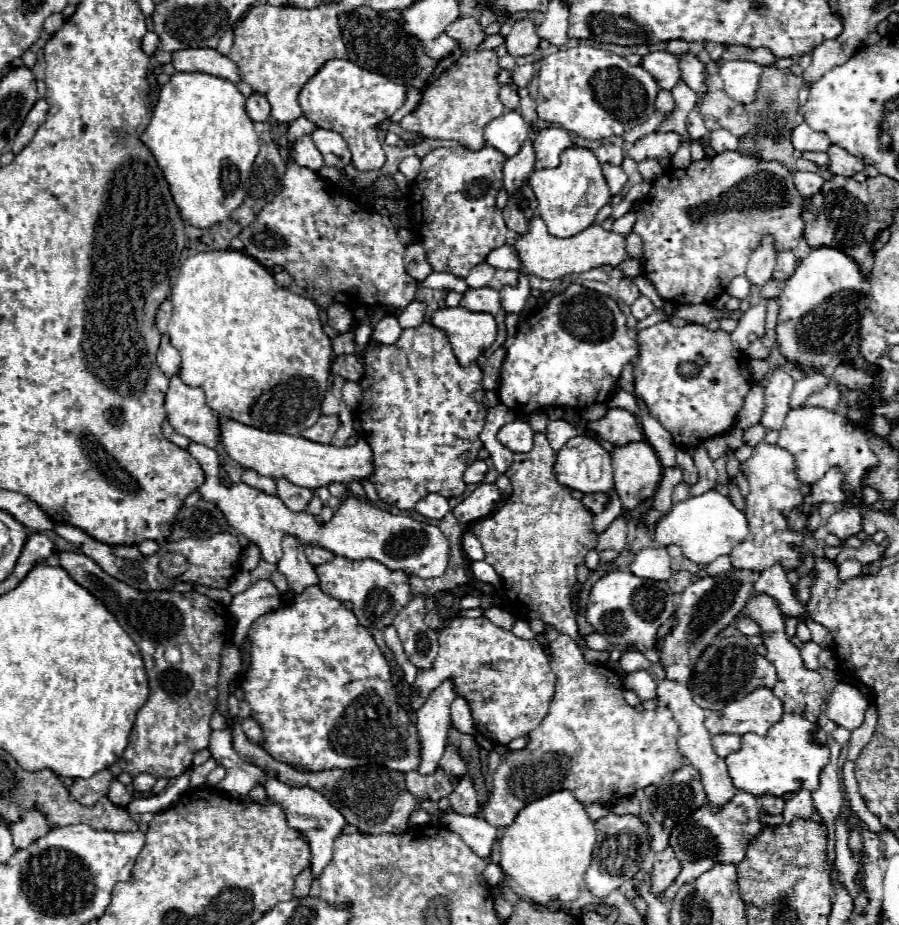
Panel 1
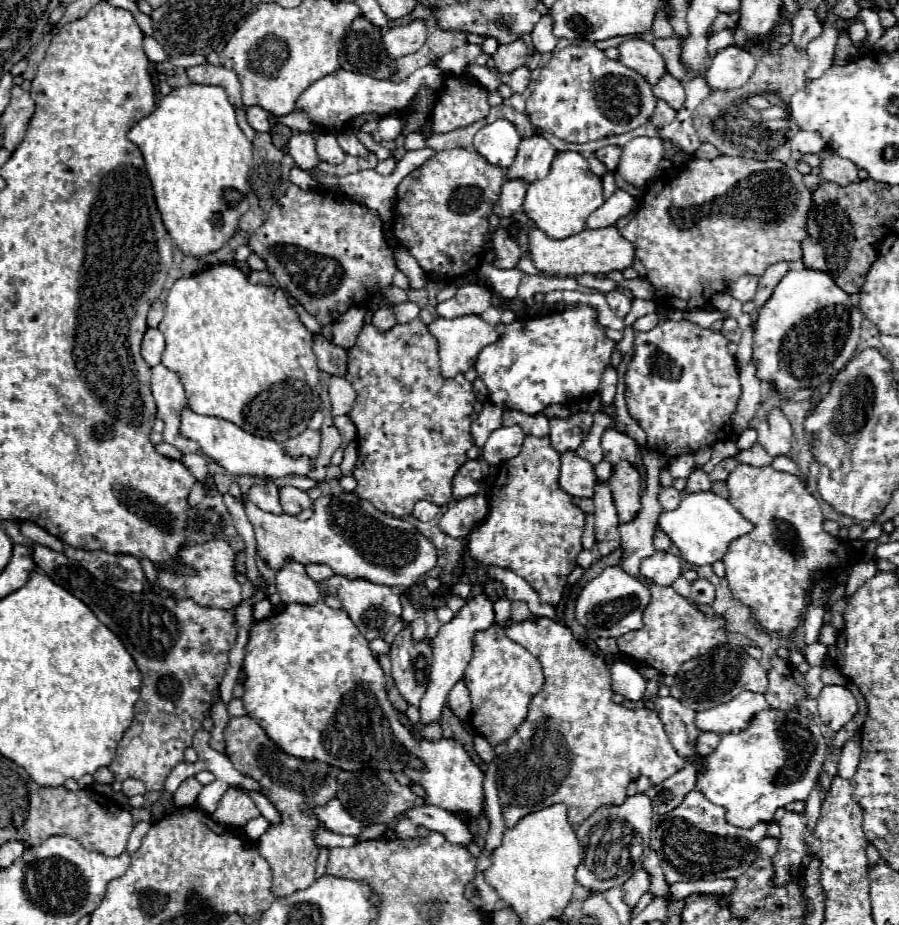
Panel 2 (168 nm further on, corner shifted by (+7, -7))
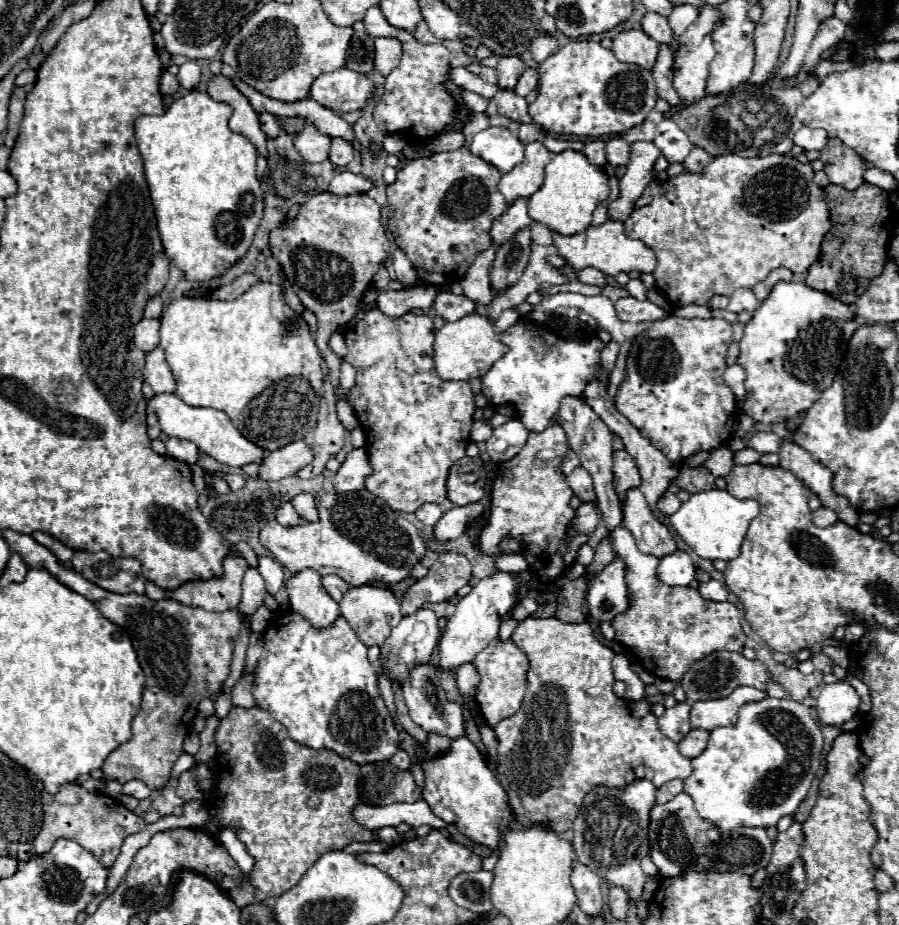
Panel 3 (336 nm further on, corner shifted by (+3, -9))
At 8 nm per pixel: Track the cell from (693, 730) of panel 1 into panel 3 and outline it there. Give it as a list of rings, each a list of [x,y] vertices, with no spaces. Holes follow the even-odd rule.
[[[675,704],[673,708],[667,708],[663,712],[663,716],[659,716],[659,730],[671,738],[673,742],[681,740],[681,736],[685,736],[685,732],[691,730],[689,724],[689,708],[691,704]]]

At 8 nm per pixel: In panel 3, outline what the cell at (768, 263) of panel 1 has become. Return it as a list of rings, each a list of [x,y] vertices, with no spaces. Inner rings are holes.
[[[739,288],[739,290],[735,290],[735,292],[731,294],[727,310],[739,314],[739,312],[743,312],[743,310],[745,310],[745,312],[753,312],[757,306],[759,306],[759,300],[753,296],[753,292],[747,290],[747,288]]]

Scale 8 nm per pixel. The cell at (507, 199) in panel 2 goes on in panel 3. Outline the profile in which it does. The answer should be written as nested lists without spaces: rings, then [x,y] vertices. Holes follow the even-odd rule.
[[[523,198],[521,200],[515,200],[507,208],[507,212],[493,222],[493,228],[489,232],[491,242],[495,246],[501,246],[507,240],[511,240],[519,230],[527,228],[529,224],[531,224],[531,218],[527,214],[527,200],[523,200]]]

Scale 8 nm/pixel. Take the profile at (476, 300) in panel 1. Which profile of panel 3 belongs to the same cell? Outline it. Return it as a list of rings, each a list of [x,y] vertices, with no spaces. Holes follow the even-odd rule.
[[[439,292],[433,308],[443,320],[459,320],[471,314],[475,310],[475,304],[465,296],[457,296],[451,292]]]

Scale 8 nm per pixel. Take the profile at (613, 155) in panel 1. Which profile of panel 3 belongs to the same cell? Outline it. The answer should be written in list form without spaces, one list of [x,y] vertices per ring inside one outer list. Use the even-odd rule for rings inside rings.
[[[611,138],[607,140],[607,162],[611,166],[625,166],[629,162],[631,144],[623,138]]]

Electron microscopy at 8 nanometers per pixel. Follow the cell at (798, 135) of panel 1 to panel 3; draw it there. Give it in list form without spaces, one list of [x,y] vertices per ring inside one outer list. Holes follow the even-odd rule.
[[[801,126],[801,128],[795,132],[793,142],[795,142],[797,146],[801,146],[805,152],[807,152],[807,150],[821,150],[821,148],[825,148],[825,144],[827,144],[827,132],[825,132],[825,130],[819,130],[819,128]]]

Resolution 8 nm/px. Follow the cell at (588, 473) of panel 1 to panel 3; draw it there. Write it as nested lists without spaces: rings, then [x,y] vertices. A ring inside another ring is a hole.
[[[577,466],[569,476],[567,476],[567,484],[571,486],[573,494],[581,500],[581,502],[595,502],[595,492],[593,492],[593,482],[591,476],[585,468]]]

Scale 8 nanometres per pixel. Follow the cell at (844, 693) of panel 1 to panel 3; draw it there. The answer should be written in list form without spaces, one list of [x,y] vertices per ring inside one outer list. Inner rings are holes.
[[[843,680],[835,684],[825,684],[815,708],[821,724],[841,726],[859,712],[859,694],[851,684]]]

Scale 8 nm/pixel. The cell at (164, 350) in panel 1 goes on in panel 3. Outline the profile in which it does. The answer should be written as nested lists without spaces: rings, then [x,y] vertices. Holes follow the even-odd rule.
[[[143,318],[137,326],[135,326],[135,336],[133,342],[137,344],[137,348],[141,348],[143,352],[153,350],[159,344],[159,320],[153,318]]]

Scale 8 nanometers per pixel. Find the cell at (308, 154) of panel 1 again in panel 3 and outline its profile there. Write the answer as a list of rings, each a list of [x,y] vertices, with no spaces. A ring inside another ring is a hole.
[[[307,122],[305,128],[299,134],[295,134],[295,148],[307,162],[323,162],[329,156],[331,138],[321,134],[315,128],[315,124]]]

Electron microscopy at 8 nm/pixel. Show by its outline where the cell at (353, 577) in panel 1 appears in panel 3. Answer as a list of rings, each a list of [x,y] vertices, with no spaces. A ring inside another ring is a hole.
[[[369,584],[355,586],[343,596],[339,606],[341,606],[341,616],[349,622],[349,626],[355,630],[357,638],[365,646],[379,646],[381,640],[385,640],[385,636],[389,636],[391,628],[397,626],[397,620],[401,620],[399,602],[393,596],[393,592],[387,588],[377,588],[377,586],[369,586]]]

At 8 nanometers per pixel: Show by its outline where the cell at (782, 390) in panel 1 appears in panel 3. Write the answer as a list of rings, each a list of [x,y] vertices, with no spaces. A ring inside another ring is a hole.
[[[785,442],[779,450],[779,464],[791,470],[815,496],[819,496],[821,506],[831,508],[841,522],[849,526],[859,524],[859,514],[849,504],[849,500],[833,492],[833,486],[831,486],[833,474],[823,464],[815,462],[807,450],[797,446],[795,442]]]

